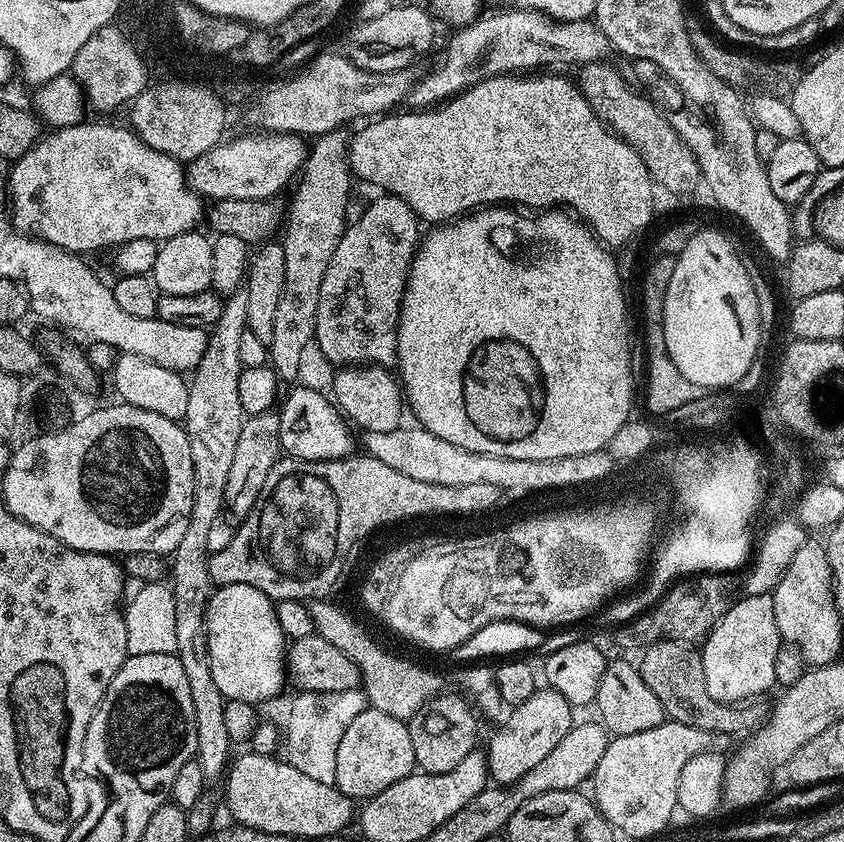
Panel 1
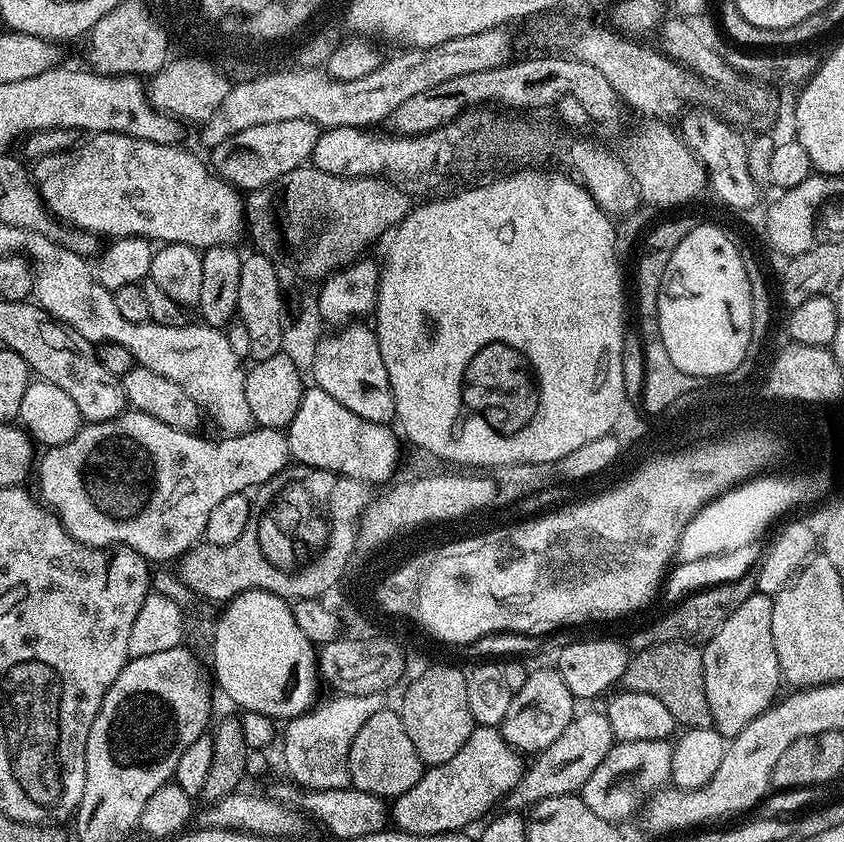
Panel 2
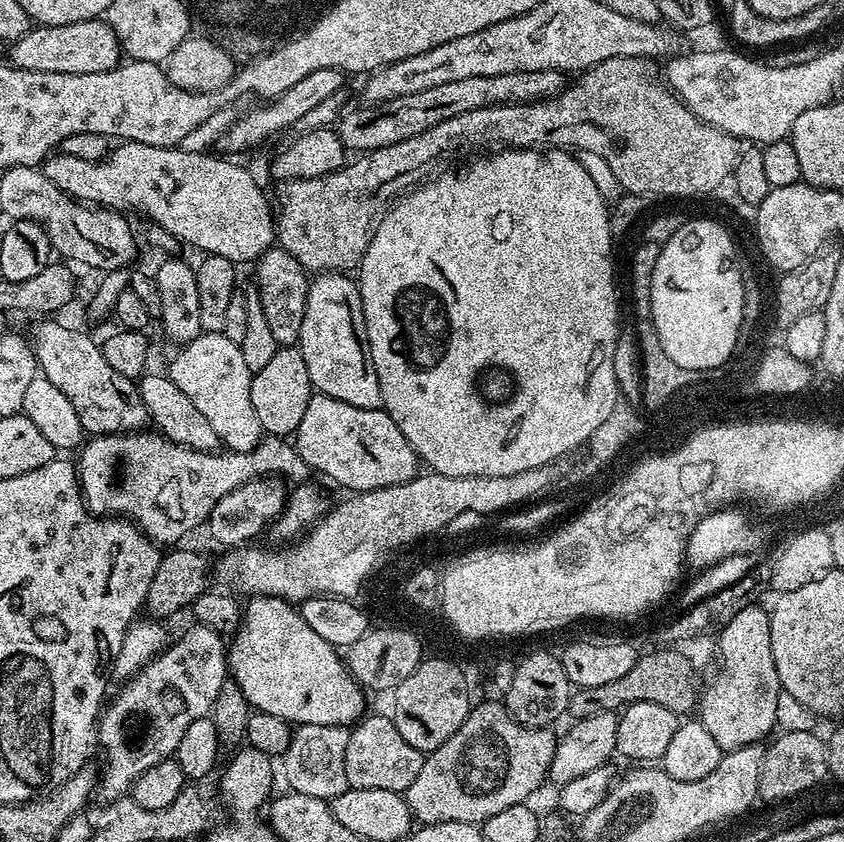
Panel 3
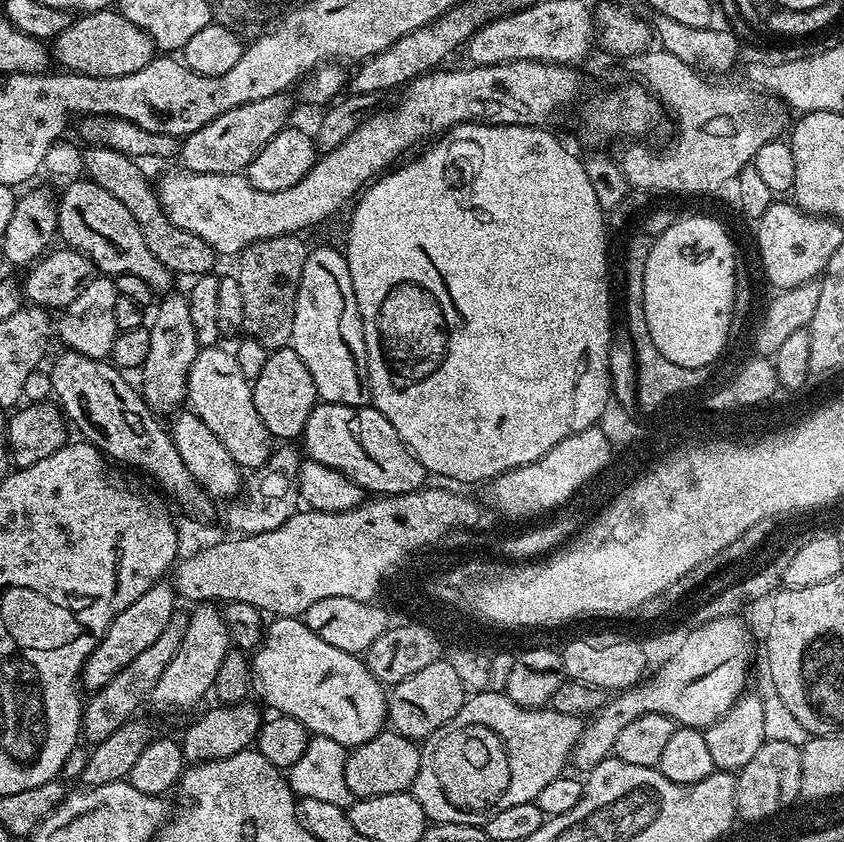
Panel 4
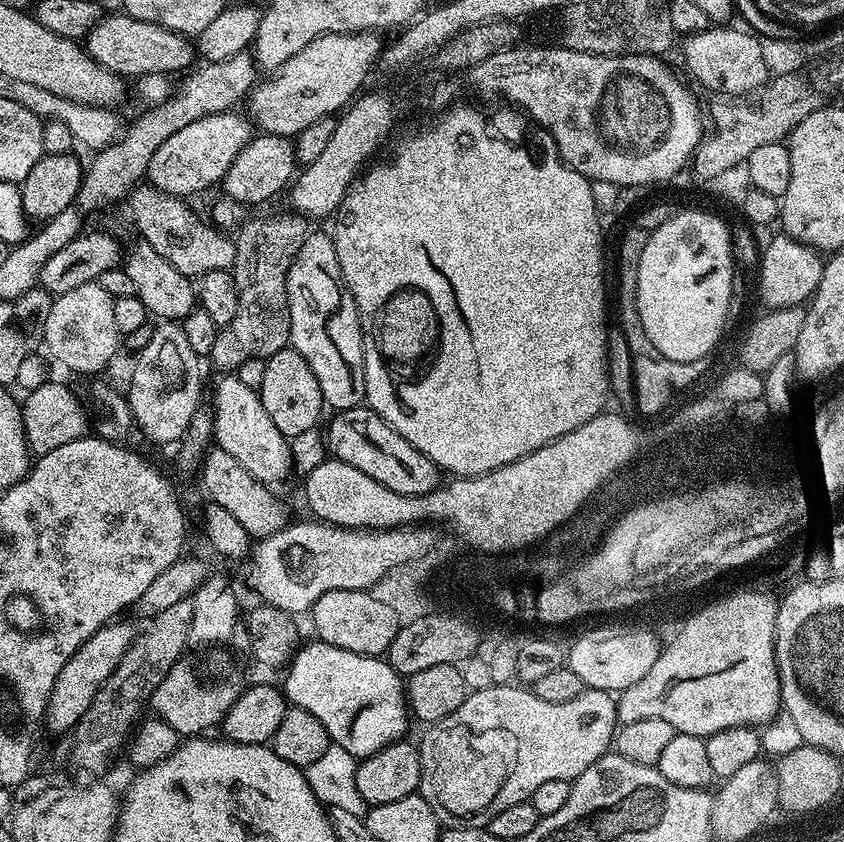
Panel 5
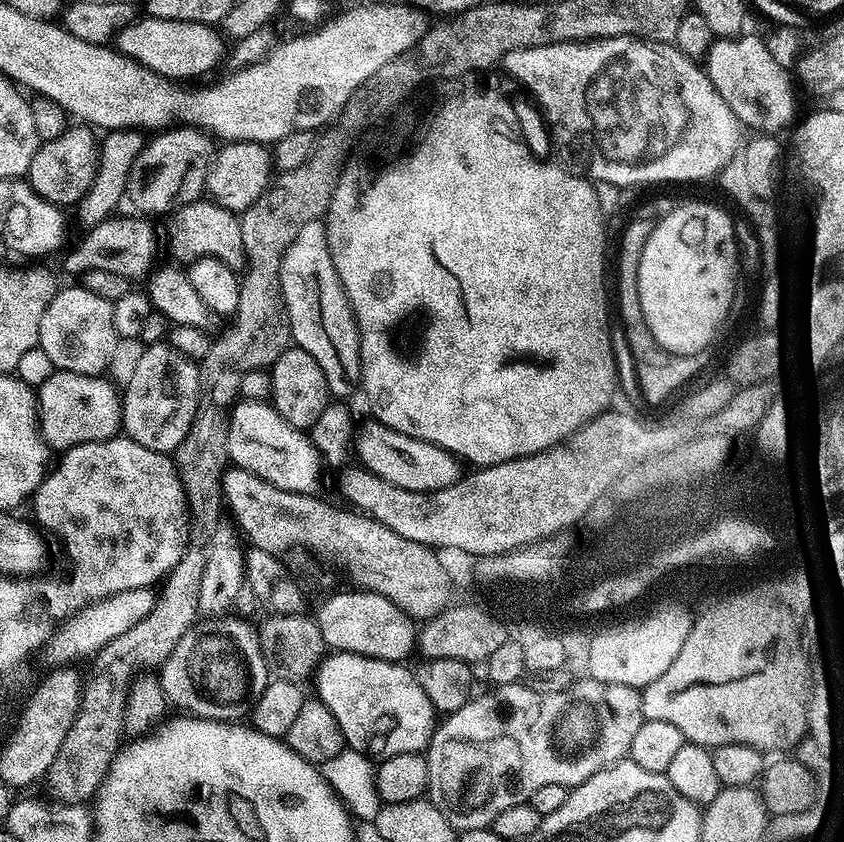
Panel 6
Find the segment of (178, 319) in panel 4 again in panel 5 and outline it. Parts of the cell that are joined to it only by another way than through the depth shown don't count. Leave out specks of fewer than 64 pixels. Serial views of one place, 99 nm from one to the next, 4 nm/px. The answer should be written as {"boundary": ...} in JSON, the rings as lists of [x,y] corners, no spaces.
{"boundary":[[[160,322],[155,325],[153,337],[146,346],[135,353],[136,365],[132,368],[132,389],[126,392],[128,404],[132,407],[133,421],[156,444],[175,445],[190,426],[190,418],[202,406],[200,400],[200,364],[201,357],[190,348],[182,323]]]}

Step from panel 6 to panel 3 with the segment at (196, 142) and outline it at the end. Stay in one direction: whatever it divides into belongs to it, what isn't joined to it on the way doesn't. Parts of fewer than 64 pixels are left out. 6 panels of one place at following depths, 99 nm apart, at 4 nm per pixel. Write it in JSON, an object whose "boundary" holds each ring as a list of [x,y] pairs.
{"boundary":[[[327,68],[326,70],[314,70],[314,74],[306,74],[302,82],[294,82],[290,90],[283,92],[281,96],[275,97],[265,108],[256,108],[253,112],[248,112],[245,116],[237,115],[233,123],[222,134],[218,143],[221,153],[244,152],[247,148],[256,148],[263,140],[268,140],[271,136],[276,136],[279,132],[284,132],[287,128],[296,128],[304,114],[313,110],[318,102],[323,102],[330,94],[334,94],[339,88],[345,87],[345,73],[338,68]]]}

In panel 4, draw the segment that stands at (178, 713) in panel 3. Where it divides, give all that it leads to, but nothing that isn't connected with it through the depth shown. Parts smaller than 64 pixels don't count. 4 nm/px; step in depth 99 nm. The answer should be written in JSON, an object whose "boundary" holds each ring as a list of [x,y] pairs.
{"boundary":[[[200,602],[193,608],[196,609],[191,609],[186,636],[178,647],[178,652],[150,692],[153,702],[164,708],[190,708],[207,692],[211,693],[219,668],[230,649],[228,623],[224,620],[221,609],[212,602]]]}

